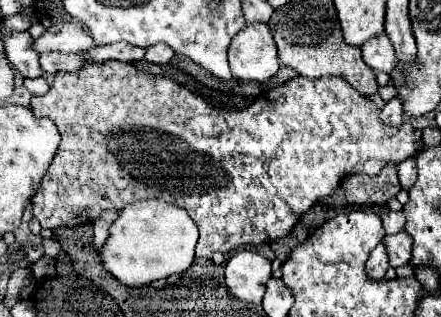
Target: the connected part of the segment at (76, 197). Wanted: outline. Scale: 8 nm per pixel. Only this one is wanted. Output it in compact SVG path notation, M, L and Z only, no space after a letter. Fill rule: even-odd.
M107 60L107 62L93 62L89 66L79 68L77 72L57 72L49 92L45 96L33 96L31 100L31 108L35 116L49 116L59 134L61 134L61 144L55 152L55 158L51 160L47 172L43 174L43 182L39 184L37 192L31 198L33 204L33 216L41 222L43 228L61 228L61 226L75 226L75 224L87 224L91 220L95 220L101 212L105 210L123 210L127 204L135 202L135 200L143 200L143 198L157 198L175 206L181 206L189 212L189 216L195 220L197 228L199 228L199 242L197 242L197 250L195 256L199 258L211 258L211 252L223 252L229 254L233 252L237 246L243 244L267 244L273 242L277 238L287 236L293 226L297 224L299 216L303 212L307 212L317 200L331 196L341 180L345 176L351 174L379 174L379 170L387 164L387 162L401 162L409 156L413 156L417 152L415 142L421 140L421 130L415 130L407 124L399 126L399 128L391 128L385 126L379 120L379 110L375 108L375 104L371 100L367 100L365 96L361 96L353 86L349 86L343 78L339 76L323 76L317 80L309 80L303 76L295 76L293 80L263 92L251 106L243 106L243 96L239 98L239 94L223 94L223 90L215 90L207 86L207 96L201 96L201 92L191 90L189 86L183 86L179 80L175 80L173 72L169 70L181 70L177 66L173 66L171 62L165 66L159 64L149 64L149 62L141 62L141 64L125 64L119 60Z

